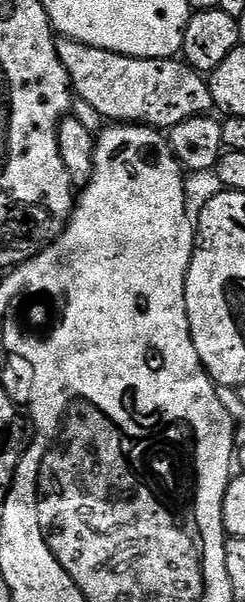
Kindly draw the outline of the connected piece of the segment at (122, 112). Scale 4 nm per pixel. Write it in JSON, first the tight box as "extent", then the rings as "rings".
{"extent":[59,39,215,130],"rings":[[[64,39],[59,44],[59,57],[65,70],[71,75],[74,95],[93,106],[107,122],[146,124],[149,128],[170,130],[185,122],[190,116],[202,116],[215,108],[211,97],[211,86],[205,79],[204,73],[196,72],[179,58],[169,60],[133,58],[69,39]]]}

